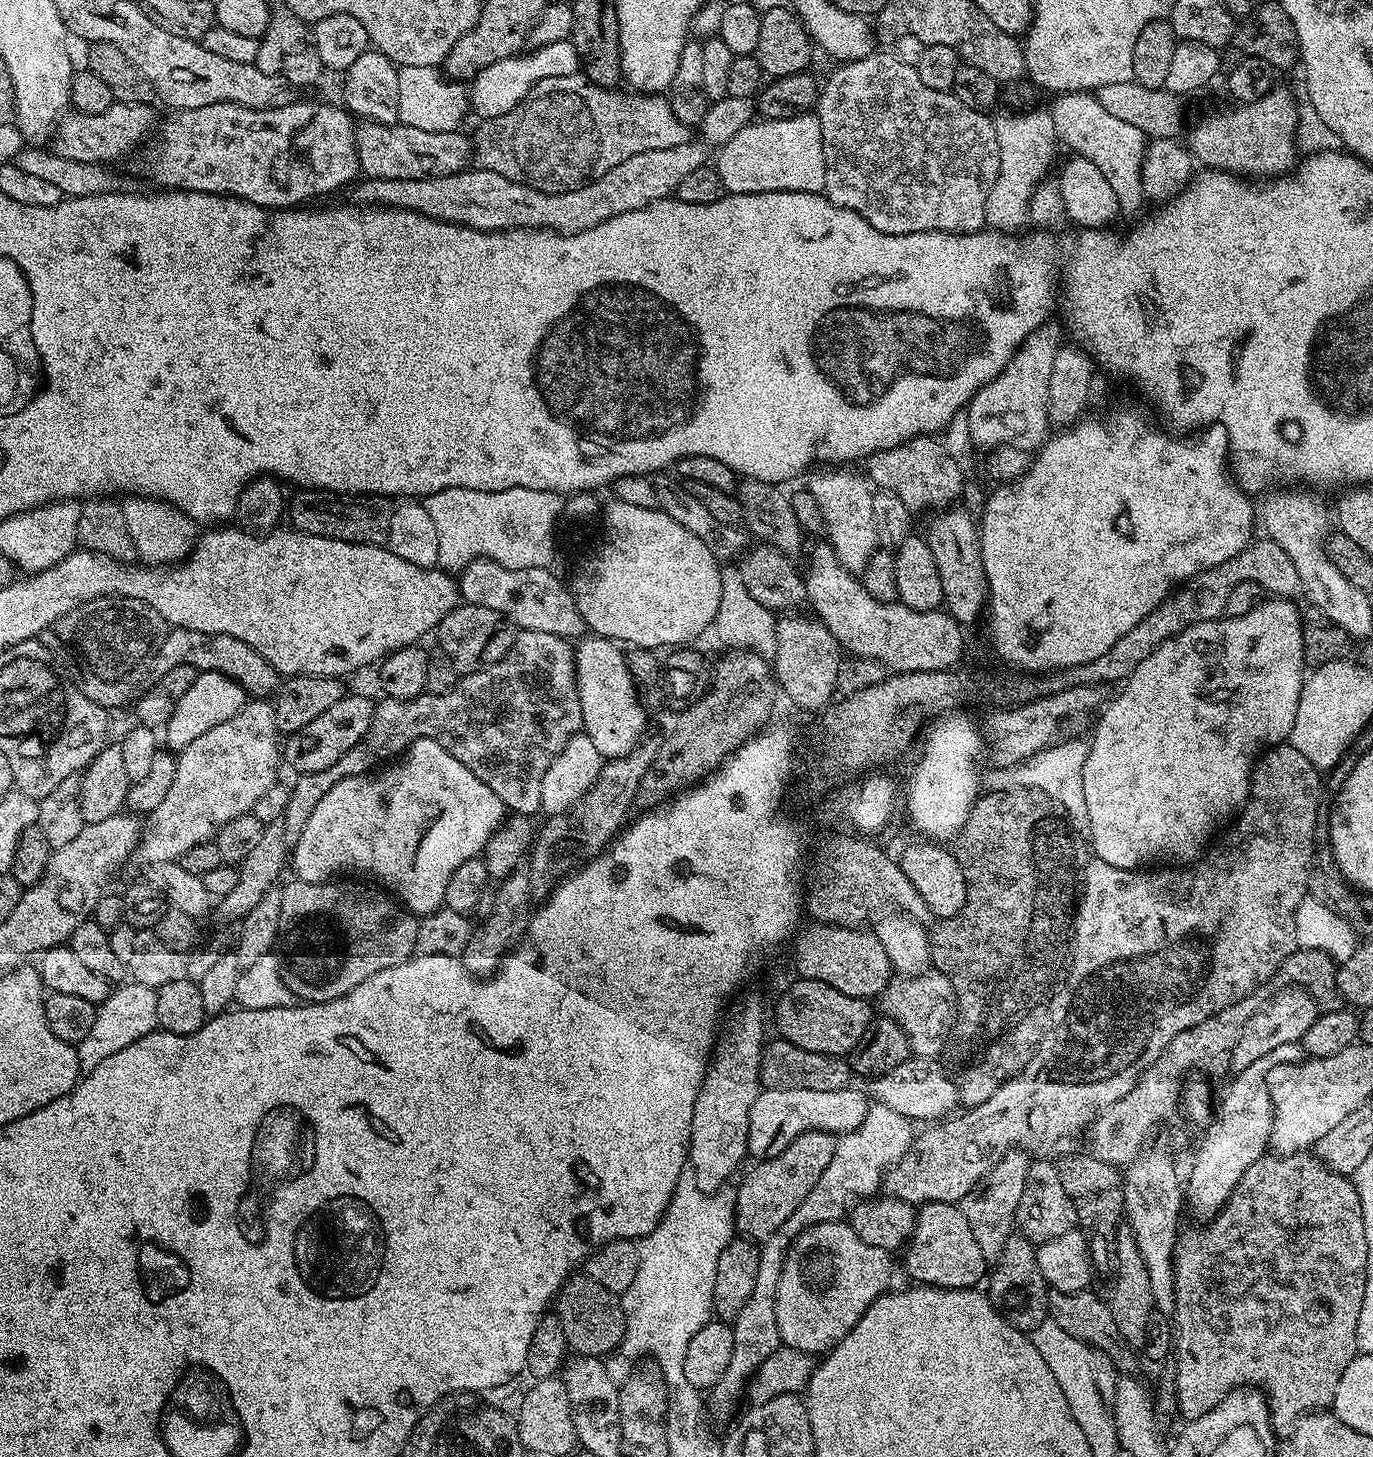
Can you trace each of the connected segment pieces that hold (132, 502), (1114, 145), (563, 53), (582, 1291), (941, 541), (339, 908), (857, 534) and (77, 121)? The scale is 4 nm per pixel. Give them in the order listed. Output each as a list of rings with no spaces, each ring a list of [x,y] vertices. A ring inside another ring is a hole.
[[[128,494],[119,501],[119,506],[122,510],[122,519],[130,530],[136,555],[145,565],[171,566],[185,560],[195,548],[198,539],[196,521],[172,504],[155,496]]]
[[[1061,93],[1050,106],[1057,143],[1070,149],[1075,155],[1094,162],[1110,183],[1123,215],[1134,214],[1144,203],[1144,187],[1141,182],[1141,166],[1148,138],[1144,132],[1114,114],[1108,114],[1100,101],[1091,93]]]
[[[571,40],[550,42],[550,46],[542,46],[527,54],[517,54],[510,58],[502,58],[502,62],[494,62],[494,66],[486,66],[470,81],[472,88],[472,108],[480,115],[481,121],[493,120],[510,109],[521,104],[530,94],[530,90],[544,78],[566,78],[577,75],[581,71],[580,56]]]
[[[574,1274],[563,1284],[554,1301],[554,1314],[562,1323],[569,1349],[575,1355],[604,1358],[623,1343],[625,1318],[621,1299],[586,1274]]]
[[[949,506],[933,511],[927,517],[928,525],[922,529],[922,535],[928,543],[928,552],[934,554],[934,562],[938,574],[942,578],[942,594],[944,595],[943,607],[949,616],[953,616],[961,626],[969,626],[976,619],[983,617],[988,603],[988,579],[986,570],[982,566],[982,550],[980,549],[980,530],[974,516],[971,516],[961,506]]]
[[[299,882],[293,883],[293,885],[293,888],[285,887],[282,891],[282,918],[278,922],[278,955],[280,977],[284,979],[286,986],[292,991],[293,997],[297,1001],[325,1004],[327,1000],[342,998],[342,994],[350,994],[350,990],[354,990],[354,986],[362,986],[362,982],[366,982],[366,978],[371,978],[373,974],[378,974],[378,970],[390,970],[390,966],[405,964],[407,960],[412,959],[416,952],[420,920],[403,904],[393,899],[387,891],[376,886],[368,886],[372,888],[328,888],[332,886],[317,886]]]
[[[820,466],[815,470],[809,471],[806,476],[806,479],[808,479],[806,491],[814,494],[818,507],[822,510],[826,540],[838,554],[838,562],[842,562],[842,566],[846,566],[848,572],[859,574],[866,566],[866,562],[870,562],[870,558],[878,551],[879,540],[875,530],[873,503],[871,501],[874,493],[873,485],[861,473],[860,477],[852,468],[855,467]]]
[[[114,102],[110,110],[102,110],[102,114],[69,111],[60,117],[50,141],[51,147],[57,156],[70,158],[74,162],[111,165],[111,160],[120,160],[127,152],[135,153],[153,135],[158,124],[154,109],[152,104]]]

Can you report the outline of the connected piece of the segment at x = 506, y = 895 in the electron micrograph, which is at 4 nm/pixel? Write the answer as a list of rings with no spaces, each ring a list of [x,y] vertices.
[[[524,870],[511,872],[508,879],[496,888],[496,894],[494,911],[473,927],[470,942],[466,942],[466,950],[462,957],[466,970],[481,978],[491,977],[492,973],[503,964],[504,957],[520,943],[525,930],[528,929],[530,909],[534,904],[532,883],[528,872]]]

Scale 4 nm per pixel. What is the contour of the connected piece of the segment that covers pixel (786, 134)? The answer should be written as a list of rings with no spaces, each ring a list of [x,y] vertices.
[[[819,115],[785,120],[761,119],[747,124],[730,138],[730,142],[723,144],[718,155],[714,167],[722,178],[725,193],[824,192],[826,166]]]

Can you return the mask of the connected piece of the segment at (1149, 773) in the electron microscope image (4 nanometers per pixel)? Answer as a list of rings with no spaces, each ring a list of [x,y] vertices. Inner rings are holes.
[[[1264,598],[1251,612],[1241,616],[1224,616],[1219,620],[1198,622],[1182,630],[1173,640],[1162,642],[1162,646],[1158,646],[1154,654],[1150,654],[1150,658],[1146,658],[1138,666],[1138,670],[1134,670],[1134,674],[1130,674],[1128,679],[1123,681],[1119,689],[1121,692],[1113,700],[1111,697],[1107,701],[1106,707],[1095,721],[1096,733],[1090,736],[1086,766],[1082,770],[1082,794],[1086,794],[1088,815],[1086,832],[1087,835],[1092,835],[1095,859],[1110,862],[1110,866],[1133,870],[1144,870],[1149,866],[1191,865],[1199,860],[1209,847],[1213,839],[1211,836],[1216,831],[1219,833],[1244,807],[1244,803],[1248,801],[1252,770],[1257,760],[1269,748],[1285,743],[1291,737],[1294,714],[1298,714],[1298,698],[1302,694],[1302,686],[1306,679],[1304,626],[1302,615],[1300,616],[1299,610],[1291,603],[1293,601],[1288,598]]]

